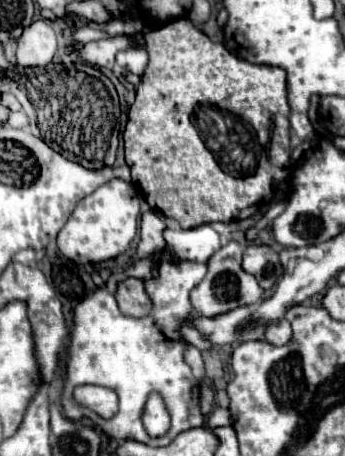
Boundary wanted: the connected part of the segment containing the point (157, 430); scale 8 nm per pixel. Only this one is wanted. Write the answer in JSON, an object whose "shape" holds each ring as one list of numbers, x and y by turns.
{"shape":[[150,395,146,409,144,409,144,427,152,437,160,437,170,427,170,415,160,399,160,395]]}

